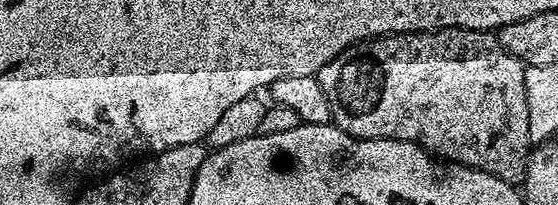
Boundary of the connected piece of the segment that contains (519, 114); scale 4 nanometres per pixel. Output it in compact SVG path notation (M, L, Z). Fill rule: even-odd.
M437 28L434 32L399 32L393 36L374 36L361 44L352 44L342 54L338 54L322 70L315 74L316 81L322 86L322 94L330 102L332 123L356 140L405 140L431 152L433 156L454 164L465 164L467 168L477 168L486 174L494 174L513 186L519 185L524 178L528 154L533 147L530 142L530 114L526 110L526 78L524 61L514 58L502 50L499 39L492 32L479 32L469 28Z

